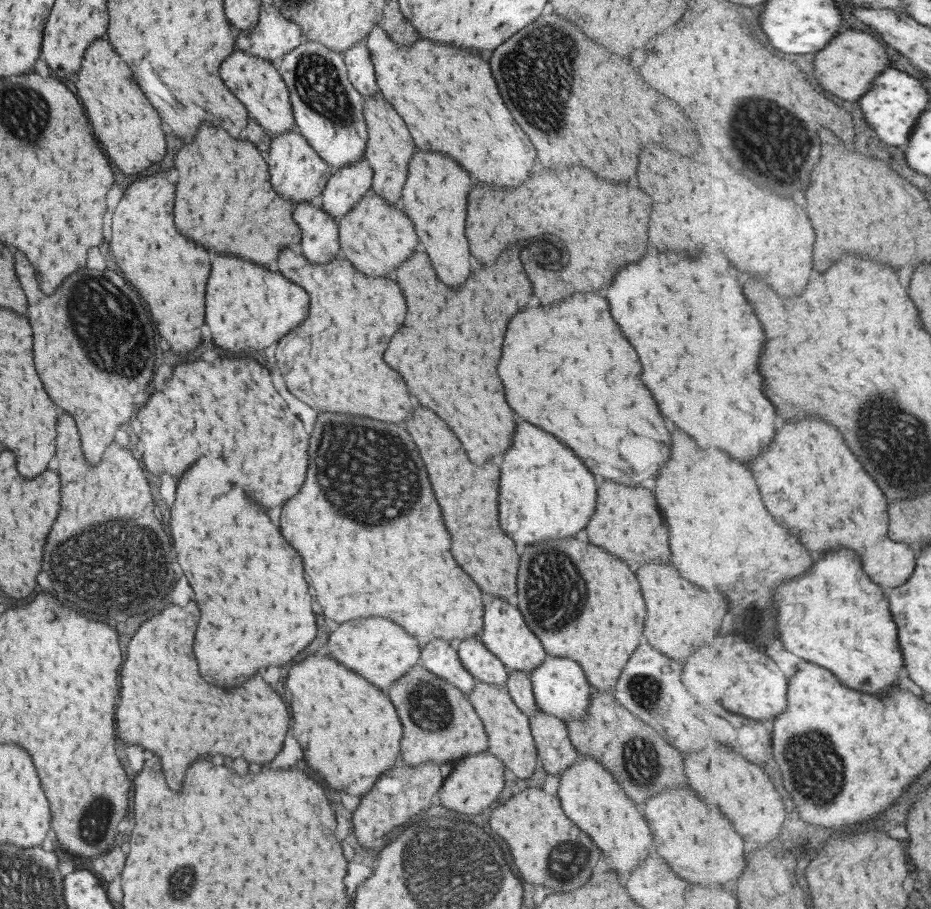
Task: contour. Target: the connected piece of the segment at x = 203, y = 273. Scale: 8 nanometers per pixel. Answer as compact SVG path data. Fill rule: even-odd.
M158 172L136 180L116 206L110 228L110 250L124 278L128 278L148 304L160 336L176 354L186 356L202 342L200 330L204 326L204 292L210 276L210 254L176 232L172 206L174 186L164 174Z

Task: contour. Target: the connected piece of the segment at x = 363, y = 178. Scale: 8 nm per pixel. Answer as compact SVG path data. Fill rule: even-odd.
M363 157L352 165L334 170L322 191L319 204L338 222L371 190L372 181L373 170Z

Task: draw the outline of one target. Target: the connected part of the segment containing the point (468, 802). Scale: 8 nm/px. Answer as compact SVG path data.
M486 750L480 754L472 754L470 758L468 756L461 758L454 762L454 769L443 780L443 785L438 792L440 802L448 810L454 810L454 812L460 812L466 816L476 816L476 814L484 812L500 796L500 792L504 790L506 773L503 762L491 751Z

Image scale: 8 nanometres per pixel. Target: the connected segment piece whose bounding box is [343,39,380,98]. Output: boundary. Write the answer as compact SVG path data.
M364 39L346 50L343 56L347 77L363 97L370 98L380 91L375 79L375 68Z

